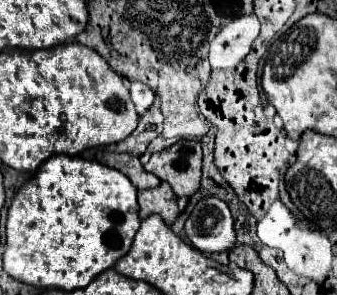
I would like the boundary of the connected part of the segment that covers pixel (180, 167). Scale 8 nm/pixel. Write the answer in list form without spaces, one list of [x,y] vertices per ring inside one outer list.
[[[181,139],[161,153],[153,153],[145,169],[167,181],[177,197],[191,197],[201,181],[201,143]]]

